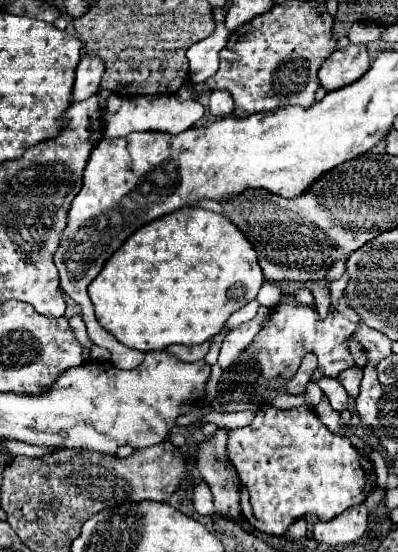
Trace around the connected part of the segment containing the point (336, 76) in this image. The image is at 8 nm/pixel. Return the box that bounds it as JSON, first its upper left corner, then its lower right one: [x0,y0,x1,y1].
[319,43,371,91]

